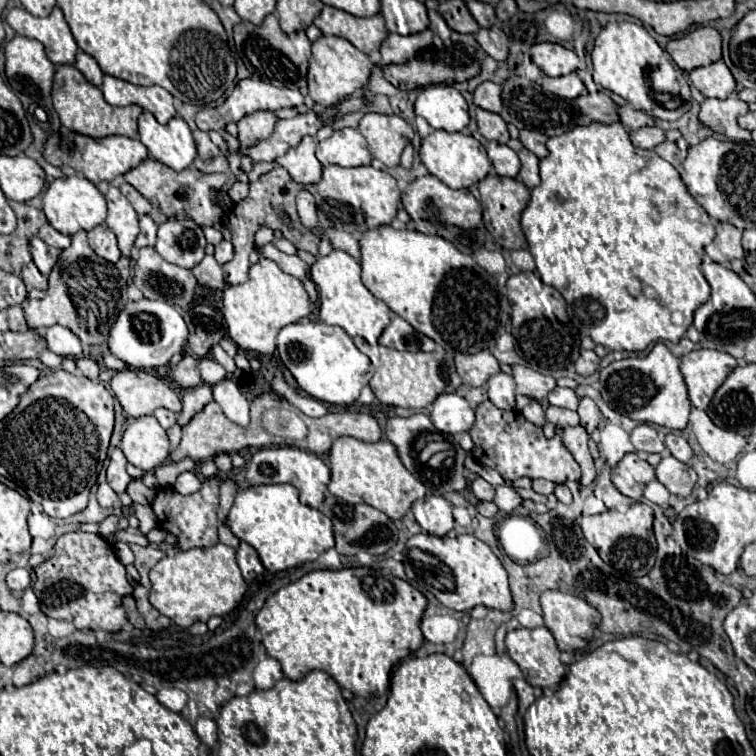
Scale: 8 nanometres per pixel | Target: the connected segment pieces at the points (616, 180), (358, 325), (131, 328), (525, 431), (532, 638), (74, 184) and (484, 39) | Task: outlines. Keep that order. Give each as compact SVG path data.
M615 122L609 126L607 124L589 124L589 126L573 128L561 136L549 138L547 148L549 148L549 156L541 160L541 184L531 190L531 202L521 216L521 228L525 232L529 252L533 254L533 258L537 262L539 278L545 284L549 284L561 292L561 296L567 302L567 314L569 314L571 322L579 330L583 330L587 336L591 336L591 340L595 344L603 344L609 350L643 352L649 344L655 344L659 340L679 342L683 338L683 334L687 332L687 328L691 326L695 310L701 304L705 304L709 300L709 294L711 294L711 286L707 284L707 280L701 272L701 260L705 256L705 244L709 244L715 238L715 226L711 224L709 214L687 192L679 172L667 160L659 158L653 150L641 150L641 148L635 148L631 144L629 132L623 128L621 122Z
M333 250L329 256L317 258L311 266L311 280L319 292L319 320L325 324L341 326L351 338L361 336L369 344L377 344L381 332L391 322L391 310L387 304L377 300L361 282L359 262L343 250Z
M137 300L127 302L125 308L119 312L115 324L109 332L109 352L123 360L127 366L137 370L149 370L167 366L171 356L181 352L187 344L187 324L181 314L167 302L161 300Z
M489 400L477 408L475 416L475 426L469 430L475 444L471 454L479 464L497 470L505 480L517 480L521 476L527 476L531 480L545 478L555 484L563 484L567 480L581 478L579 464L575 464L567 448L559 444L559 430L549 440L545 438L541 428L535 428L535 424L527 422L519 412L503 412L495 408L495 404L491 404Z
M545 626L533 628L533 630L529 630L529 628L511 630L511 632L507 632L505 642L507 642L507 654L521 668L525 680L531 686L539 686L543 690L557 690L559 688L559 684L565 678L565 666L559 660L559 648L555 644L553 634Z
M75 174L75 176L57 178L49 184L49 188L43 194L43 212L45 212L45 216L53 228L59 228L59 232L73 236L79 230L89 232L91 228L105 224L107 202L93 182L89 182L81 174Z
M481 28L475 36L479 46L493 58L493 60L507 60L509 56L509 38L501 28Z

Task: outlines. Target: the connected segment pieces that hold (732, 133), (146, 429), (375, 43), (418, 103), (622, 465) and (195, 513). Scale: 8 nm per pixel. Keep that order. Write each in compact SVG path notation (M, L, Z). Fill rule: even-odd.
M729 96L725 100L707 98L701 104L699 120L705 126L709 126L711 130L715 130L719 134L725 134L727 138L731 138L735 142L750 142L751 132L739 128L739 124L737 124L737 116L745 114L747 110L749 110L747 104L737 96Z
M143 416L127 424L121 440L121 450L131 464L143 472L149 472L167 460L169 438L153 416Z
M325 6L313 24L323 34L347 38L355 48L359 48L365 54L379 50L381 42L389 36L381 14L375 14L371 18L357 18L333 6Z
M447 84L425 86L415 100L415 114L445 132L461 132L469 124L467 100Z
M627 454L613 470L611 470L611 482L615 488L633 498L639 500L643 496L643 488L655 480L655 468L641 460L637 454Z
M209 478L195 494L183 496L175 488L161 488L153 500L153 510L159 520L159 526L167 532L173 532L179 540L181 550L189 548L207 548L217 544L217 508L219 508L219 480Z

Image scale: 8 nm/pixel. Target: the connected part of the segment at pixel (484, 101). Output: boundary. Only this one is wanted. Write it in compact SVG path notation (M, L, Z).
M483 82L477 86L473 94L473 102L489 112L501 112L503 102L501 102L501 86L495 82Z

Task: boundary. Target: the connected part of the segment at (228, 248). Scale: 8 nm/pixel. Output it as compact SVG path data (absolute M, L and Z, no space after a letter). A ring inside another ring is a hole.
M223 240L223 242L215 248L215 258L217 258L217 262L219 262L219 264L229 262L229 260L233 258L233 244L231 244L231 242L227 242L227 240Z

